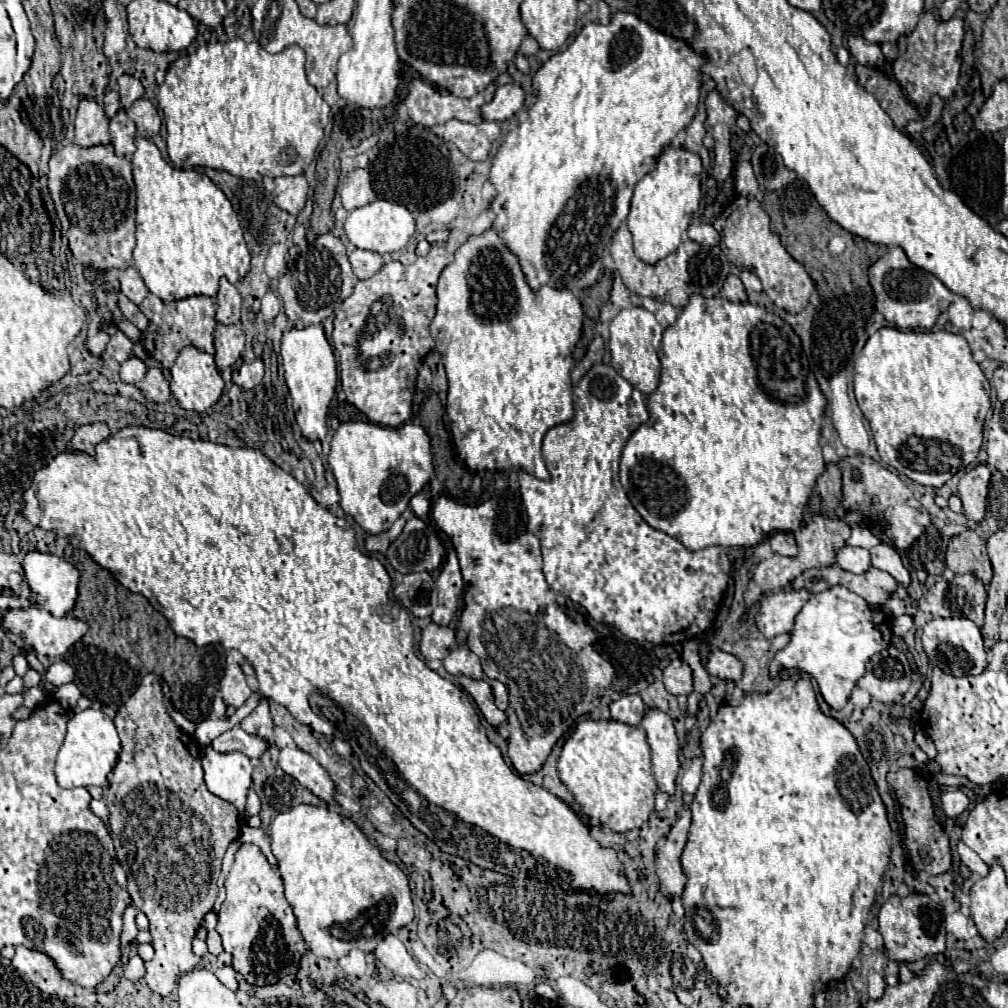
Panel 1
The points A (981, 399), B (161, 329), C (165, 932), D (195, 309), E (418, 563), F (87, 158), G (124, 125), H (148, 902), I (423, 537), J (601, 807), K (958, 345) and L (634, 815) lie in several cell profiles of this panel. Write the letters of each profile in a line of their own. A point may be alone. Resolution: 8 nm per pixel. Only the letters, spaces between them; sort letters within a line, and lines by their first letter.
A K
B D
C H
E I
F
G
J L

